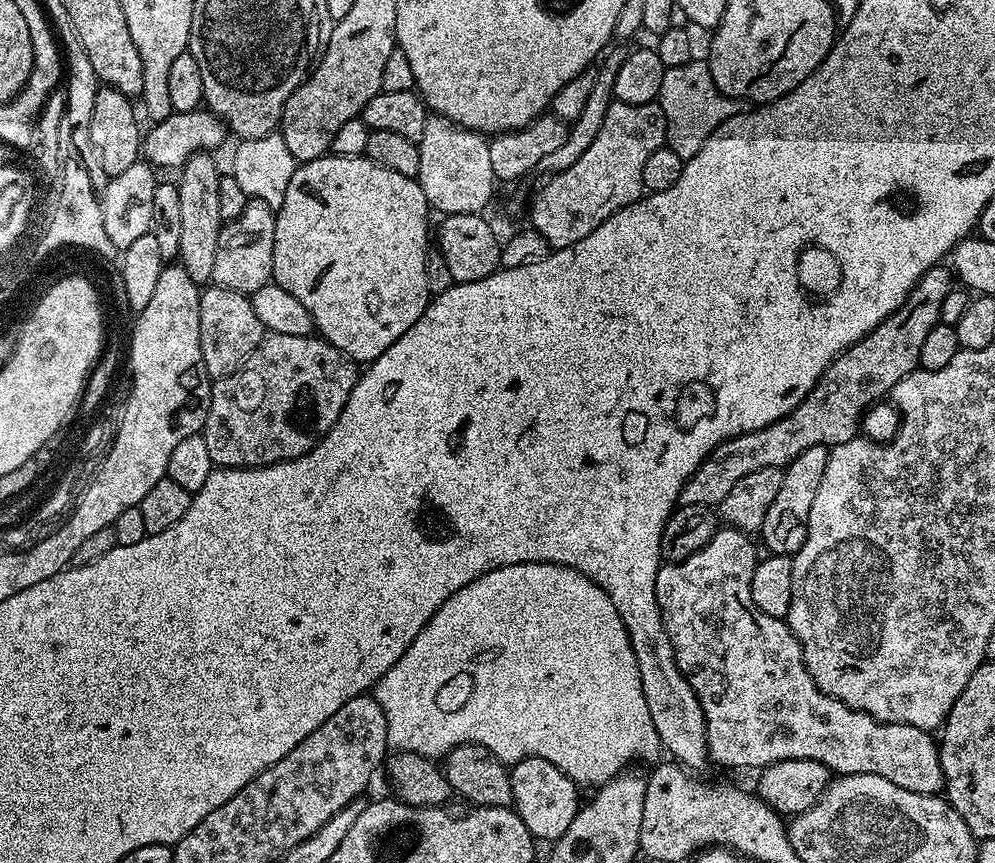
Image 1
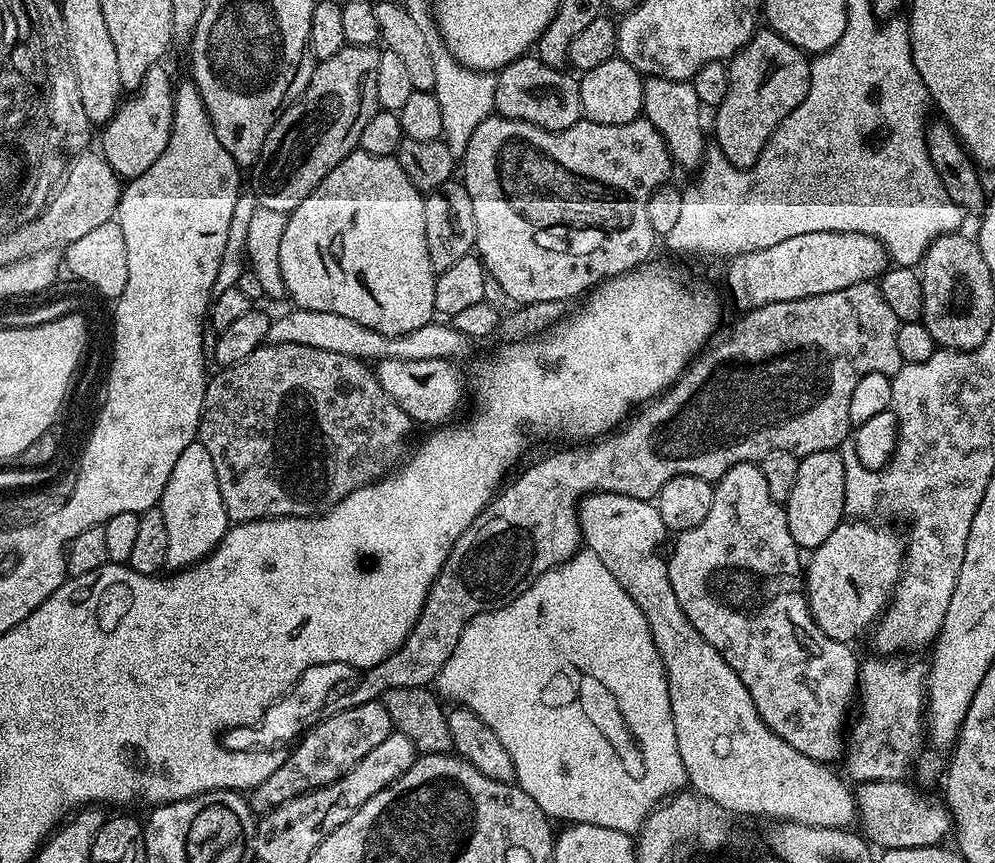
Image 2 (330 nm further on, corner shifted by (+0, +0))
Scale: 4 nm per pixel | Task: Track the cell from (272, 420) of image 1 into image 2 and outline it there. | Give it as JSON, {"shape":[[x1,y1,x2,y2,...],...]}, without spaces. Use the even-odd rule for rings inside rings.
{"shape":[[293,344,260,345,250,358,238,362,229,368,220,368,217,376,204,386,204,405,200,415,198,442,206,446,210,459,214,461,214,474,218,474,218,491,222,493,222,506,226,506,229,521,245,524,251,520,269,520,275,516,314,516,344,500,354,490,378,479,387,477,405,459,404,443,408,440,408,431,414,428,414,421,382,390,375,371,365,361,355,360,346,354,334,354,331,350,314,350,314,346,294,346]]}

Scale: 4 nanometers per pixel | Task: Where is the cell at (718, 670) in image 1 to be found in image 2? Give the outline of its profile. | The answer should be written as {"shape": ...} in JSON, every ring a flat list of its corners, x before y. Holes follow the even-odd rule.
{"shape":[[759,463,736,464,722,479,715,481,712,493,714,502,710,506,710,514,706,514,706,519,700,525,694,526,694,530,679,533,675,537,676,545,673,546,672,553,671,548,667,553,670,586,674,586,674,595,678,598,682,610,686,610,686,618,694,622,694,630,698,630,698,634,702,634,702,638,706,638,706,642,710,642,710,646,714,646,714,650,718,650,718,654,722,654,722,658,730,662,730,670,734,670,734,674,742,678,742,686,750,690,750,698,754,698,754,706,762,722,766,722,766,726,770,726,770,730,774,730,774,734,778,734,782,742,790,742,790,746,794,746,798,754,806,754,806,758,814,758,821,762,839,761,846,748,844,719,848,716,848,703,851,700,853,703,858,696,860,678,858,659,856,660,848,644,822,634,822,630,814,622,808,609,806,576,802,571,802,549,796,545,794,538,790,538,790,526,786,522,784,513,785,505,774,502,774,498,770,498,770,489,766,486,766,478,762,478]]}

